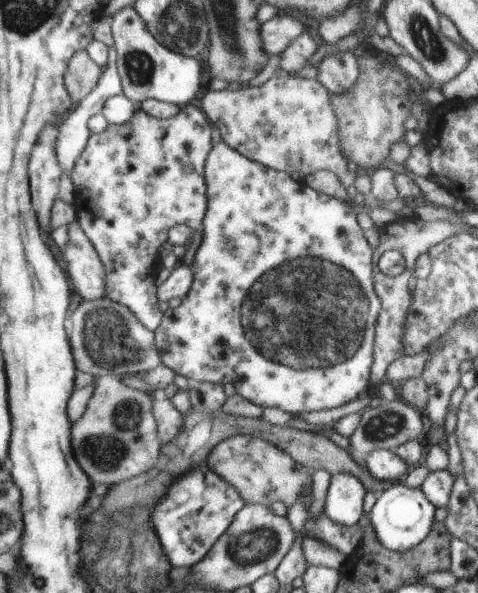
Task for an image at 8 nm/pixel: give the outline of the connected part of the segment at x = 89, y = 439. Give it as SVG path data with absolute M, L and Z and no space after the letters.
M103 375L96 378L95 390L88 404L85 416L75 424L72 434L74 453L79 454L79 464L87 474L91 474L92 483L115 486L120 482L148 473L158 461L163 443L158 435L158 419L154 415L154 397L125 386L117 375Z

